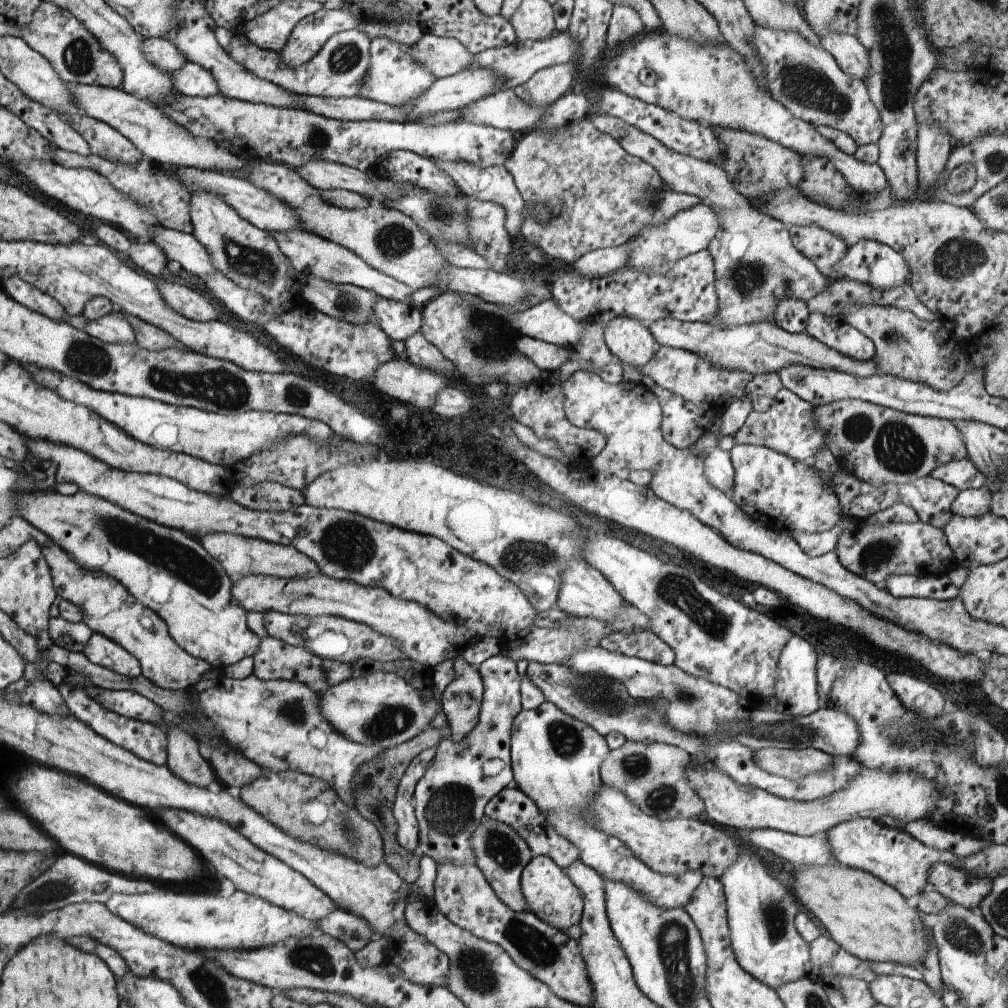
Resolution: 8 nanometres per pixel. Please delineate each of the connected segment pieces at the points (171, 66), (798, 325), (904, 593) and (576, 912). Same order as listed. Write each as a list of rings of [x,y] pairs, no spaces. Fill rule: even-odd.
[[[149,37],[144,40],[144,52],[149,61],[168,73],[180,71],[188,62],[185,55],[164,37]]]
[[[785,297],[773,313],[773,322],[790,333],[805,333],[809,322],[808,306],[802,300]]]
[[[892,574],[886,578],[886,590],[896,598],[932,598],[940,601],[959,596],[948,575],[918,578],[912,574]]]
[[[534,855],[531,862],[524,867],[520,886],[524,900],[528,903],[528,911],[532,911],[540,919],[547,921],[552,928],[566,932],[568,928],[580,924],[583,918],[583,896],[580,894],[580,889],[555,863],[555,860],[550,860],[544,855]]]

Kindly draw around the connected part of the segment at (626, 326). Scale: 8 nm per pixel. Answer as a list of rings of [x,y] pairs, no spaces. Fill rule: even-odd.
[[[625,315],[610,320],[603,336],[605,353],[615,354],[621,364],[634,365],[638,369],[651,363],[662,348],[647,324]]]

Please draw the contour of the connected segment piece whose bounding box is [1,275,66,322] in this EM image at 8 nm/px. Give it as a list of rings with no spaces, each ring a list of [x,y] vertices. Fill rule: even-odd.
[[[17,275],[4,279],[1,282],[8,297],[20,305],[24,305],[35,312],[42,313],[46,317],[50,317],[54,321],[65,321],[66,310],[62,304],[59,304],[54,297],[48,296],[36,289],[34,285],[30,285],[22,277]]]

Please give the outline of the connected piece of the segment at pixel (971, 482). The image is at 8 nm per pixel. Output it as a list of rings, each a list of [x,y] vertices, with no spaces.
[[[955,459],[947,464],[937,467],[931,474],[932,477],[942,480],[959,491],[978,489],[984,486],[985,478],[982,472],[967,459]]]

